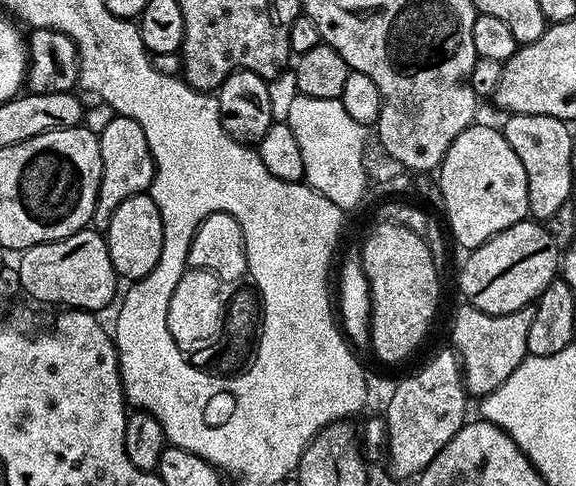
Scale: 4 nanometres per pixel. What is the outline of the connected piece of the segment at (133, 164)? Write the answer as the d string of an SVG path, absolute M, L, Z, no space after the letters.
M113 116L99 134L101 138L101 158L103 159L103 175L99 183L99 195L95 203L92 224L98 230L108 230L111 215L115 215L115 207L123 203L123 199L131 199L136 193L146 192L152 186L155 166L151 147L147 143L147 135L143 135L143 127L130 117Z

